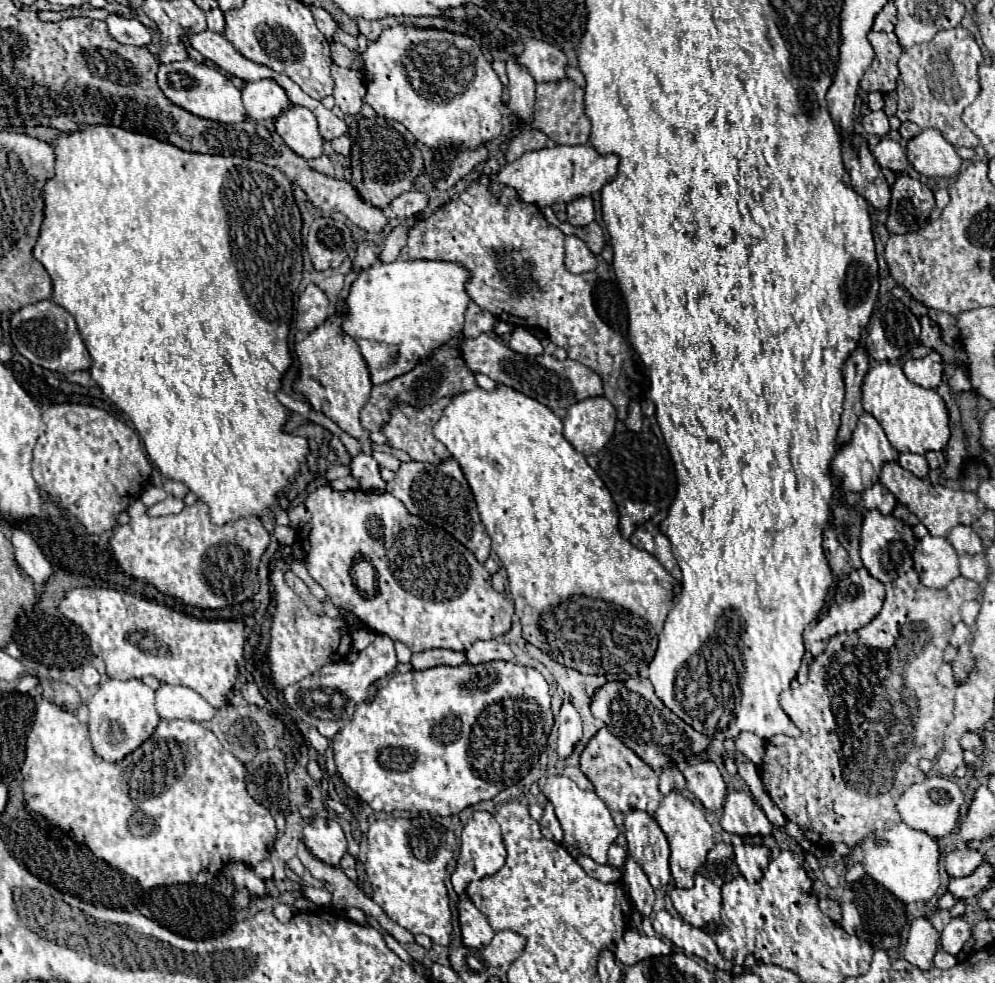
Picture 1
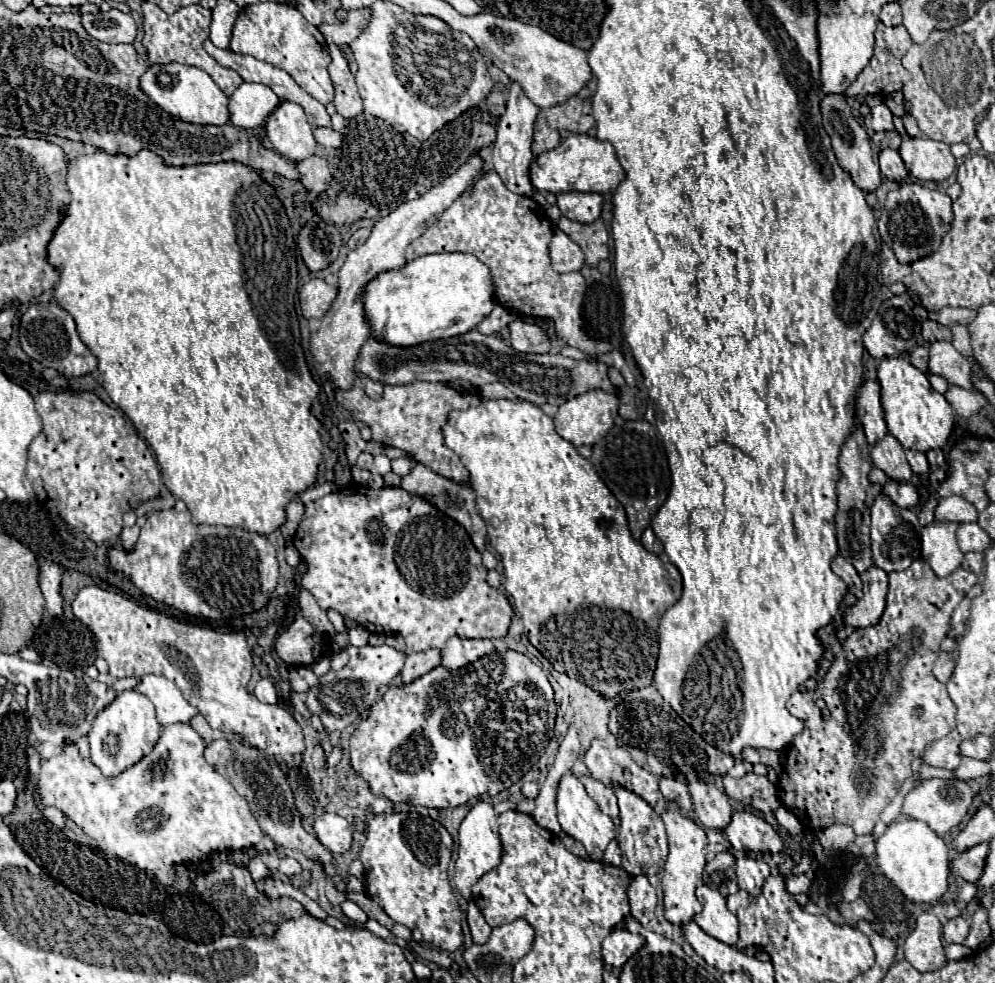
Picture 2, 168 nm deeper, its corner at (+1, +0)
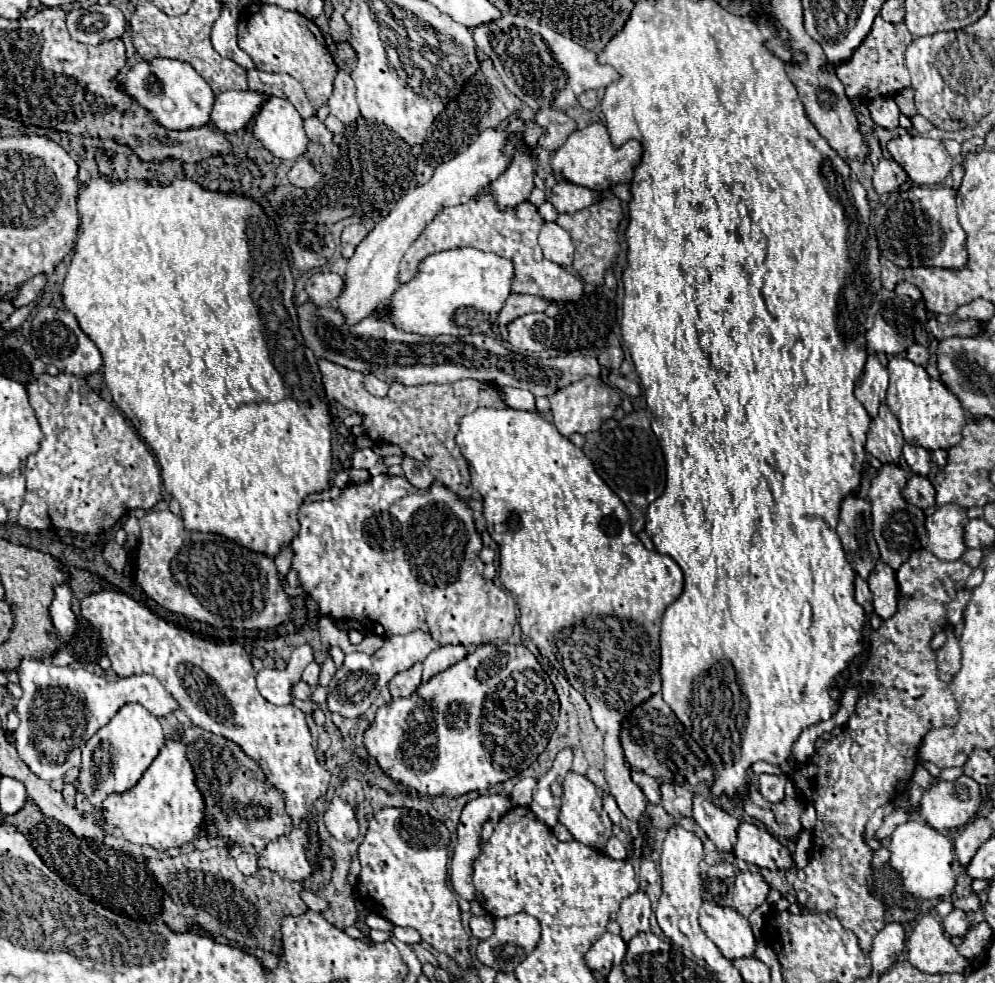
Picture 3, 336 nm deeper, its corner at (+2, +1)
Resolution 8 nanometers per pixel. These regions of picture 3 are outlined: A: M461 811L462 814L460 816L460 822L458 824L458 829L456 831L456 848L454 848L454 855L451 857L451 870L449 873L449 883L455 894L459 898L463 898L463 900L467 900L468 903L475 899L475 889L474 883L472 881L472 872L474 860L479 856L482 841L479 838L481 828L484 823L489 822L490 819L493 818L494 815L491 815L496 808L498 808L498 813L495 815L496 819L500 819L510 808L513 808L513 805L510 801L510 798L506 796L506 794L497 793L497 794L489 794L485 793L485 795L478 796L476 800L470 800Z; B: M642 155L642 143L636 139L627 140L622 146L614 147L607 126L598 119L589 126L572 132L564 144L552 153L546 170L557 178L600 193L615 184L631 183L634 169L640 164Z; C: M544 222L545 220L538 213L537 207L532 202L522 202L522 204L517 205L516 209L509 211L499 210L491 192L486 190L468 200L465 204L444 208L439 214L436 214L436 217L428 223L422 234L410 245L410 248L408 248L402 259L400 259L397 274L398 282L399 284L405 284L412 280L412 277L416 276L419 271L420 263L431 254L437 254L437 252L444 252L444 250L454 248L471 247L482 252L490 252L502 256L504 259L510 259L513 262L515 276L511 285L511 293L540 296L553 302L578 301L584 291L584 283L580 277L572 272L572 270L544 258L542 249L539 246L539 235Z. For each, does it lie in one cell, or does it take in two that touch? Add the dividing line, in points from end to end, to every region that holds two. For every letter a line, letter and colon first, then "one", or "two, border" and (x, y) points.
A: one
B: one
C: one

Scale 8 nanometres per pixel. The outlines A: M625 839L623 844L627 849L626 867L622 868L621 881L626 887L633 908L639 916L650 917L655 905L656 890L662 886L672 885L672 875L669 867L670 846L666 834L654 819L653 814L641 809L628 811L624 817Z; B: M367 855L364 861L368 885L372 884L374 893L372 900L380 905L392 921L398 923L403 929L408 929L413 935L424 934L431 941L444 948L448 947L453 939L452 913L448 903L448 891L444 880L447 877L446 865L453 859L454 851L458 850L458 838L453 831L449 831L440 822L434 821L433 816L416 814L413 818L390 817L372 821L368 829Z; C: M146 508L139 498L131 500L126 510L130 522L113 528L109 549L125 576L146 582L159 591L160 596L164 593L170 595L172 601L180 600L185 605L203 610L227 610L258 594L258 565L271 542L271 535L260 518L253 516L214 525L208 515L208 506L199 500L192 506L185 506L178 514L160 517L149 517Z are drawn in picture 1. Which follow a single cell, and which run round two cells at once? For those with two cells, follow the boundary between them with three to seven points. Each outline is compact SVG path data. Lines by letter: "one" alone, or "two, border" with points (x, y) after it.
A: two, border (627, 858), (630, 857), (641, 868), (649, 883), (656, 889)
B: one
C: one

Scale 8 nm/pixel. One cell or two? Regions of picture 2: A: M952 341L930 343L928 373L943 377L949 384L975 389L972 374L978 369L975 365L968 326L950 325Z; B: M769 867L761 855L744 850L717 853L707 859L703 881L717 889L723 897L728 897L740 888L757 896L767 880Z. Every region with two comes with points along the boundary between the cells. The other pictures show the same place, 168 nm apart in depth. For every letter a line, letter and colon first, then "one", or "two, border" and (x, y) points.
A: two, border (950, 341), (960, 354), (974, 363)
B: two, border (732, 852), (731, 854), (735, 860), (735, 876), (740, 887)

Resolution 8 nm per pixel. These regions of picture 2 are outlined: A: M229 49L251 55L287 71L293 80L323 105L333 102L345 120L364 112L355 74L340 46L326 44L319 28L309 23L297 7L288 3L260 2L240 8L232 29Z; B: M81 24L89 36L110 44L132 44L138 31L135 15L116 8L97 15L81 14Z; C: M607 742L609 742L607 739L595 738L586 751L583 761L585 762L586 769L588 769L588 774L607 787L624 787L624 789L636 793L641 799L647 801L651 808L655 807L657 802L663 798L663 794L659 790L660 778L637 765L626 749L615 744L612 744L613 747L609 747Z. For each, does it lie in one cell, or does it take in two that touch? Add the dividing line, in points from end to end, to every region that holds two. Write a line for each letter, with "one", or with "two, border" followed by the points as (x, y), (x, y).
A: two, border (328, 44), (327, 49), (330, 63), (327, 66), (327, 72), (333, 87), (332, 101)
B: one
C: one

